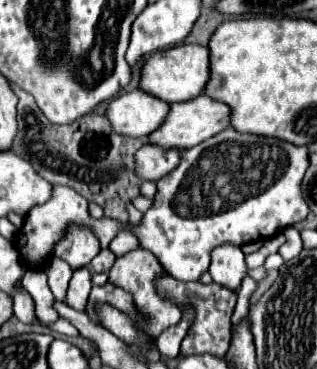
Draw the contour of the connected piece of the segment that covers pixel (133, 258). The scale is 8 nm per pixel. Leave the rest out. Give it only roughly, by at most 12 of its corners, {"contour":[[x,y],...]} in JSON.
{"contour":[[146,249],[118,257],[110,283],[134,295],[154,337],[182,317],[160,297],[164,267]]}

